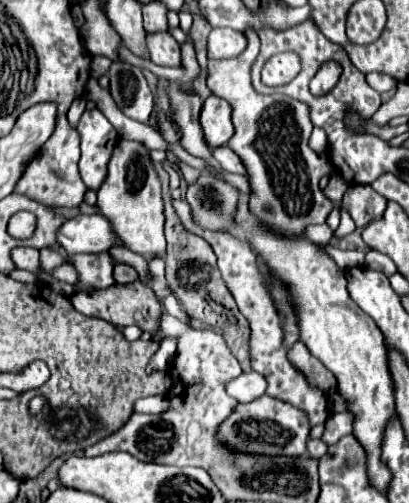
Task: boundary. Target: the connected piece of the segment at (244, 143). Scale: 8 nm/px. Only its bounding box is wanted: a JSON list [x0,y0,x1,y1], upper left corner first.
[208,28,334,236]

